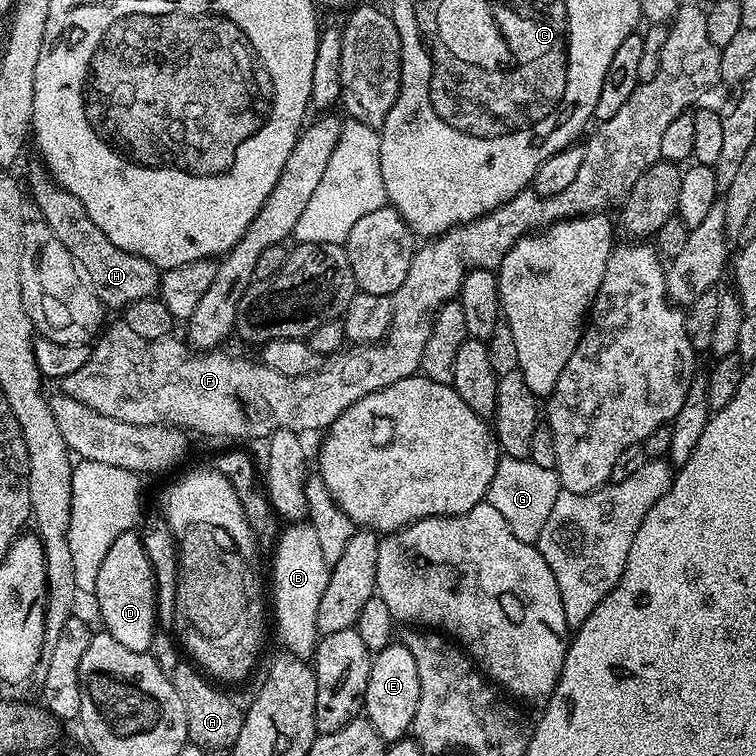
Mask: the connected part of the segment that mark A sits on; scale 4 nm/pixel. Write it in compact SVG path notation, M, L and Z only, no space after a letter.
M164 630L157 631L156 635L152 637L150 655L155 658L160 669L170 678L170 686L178 690L178 698L182 698L186 710L189 741L209 753L216 752L219 748L231 749L232 743L238 738L238 733L242 731L245 709L239 708L222 689L215 688L215 686L220 686L213 683L195 663L187 659L180 660L181 649L173 637L172 640L164 633Z

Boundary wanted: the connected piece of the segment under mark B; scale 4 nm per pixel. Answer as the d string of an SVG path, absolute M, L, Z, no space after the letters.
M292 522L287 525L288 528L279 533L278 539L274 545L274 551L276 551L276 557L272 560L272 602L270 598L270 604L276 607L276 632L280 635L280 640L285 644L287 651L291 655L298 656L301 658L308 658L313 655L316 651L316 646L318 643L318 629L316 623L318 622L318 602L322 602L322 593L326 591L326 582L328 581L328 574L330 571L330 566L326 562L326 558L322 558L322 546L318 543L318 534L314 534L311 524L307 522Z

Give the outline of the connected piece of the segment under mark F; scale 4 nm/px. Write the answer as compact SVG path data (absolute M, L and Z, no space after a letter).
M681 3L676 17L667 25L668 37L666 46L662 46L658 74L650 78L650 82L640 82L630 94L630 98L618 109L618 114L609 120L601 120L591 129L587 137L588 144L583 145L584 157L582 167L578 169L574 182L566 186L566 190L558 190L553 196L539 196L537 192L525 190L514 194L501 206L468 224L460 224L457 228L449 228L440 236L433 236L417 247L412 255L410 271L406 274L402 286L393 292L392 321L384 339L374 344L357 344L331 357L324 367L314 374L306 374L298 378L290 378L286 374L278 374L265 364L248 360L231 360L224 350L208 350L201 354L193 350L183 339L176 340L175 335L163 336L157 340L141 338L134 334L130 326L122 322L109 323L99 333L98 339L91 345L86 366L82 370L74 370L74 374L59 381L59 391L72 396L78 402L93 408L98 414L113 416L127 424L150 426L151 424L170 424L183 428L189 433L201 432L204 436L229 436L232 440L256 440L271 436L274 430L294 430L301 434L312 432L315 428L327 430L330 425L358 398L366 398L366 394L374 394L386 386L394 386L394 382L402 382L402 378L410 378L420 372L422 350L426 346L426 338L430 338L430 330L434 326L434 318L443 304L457 299L464 281L464 273L475 268L499 269L502 258L522 239L537 230L543 230L557 220L566 220L570 216L586 216L604 214L617 206L623 205L624 199L630 194L634 182L648 169L650 164L660 160L662 150L662 134L669 128L670 122L678 118L693 106L699 105L704 95L715 84L721 83L720 49L710 42L706 35L706 11L696 4Z

